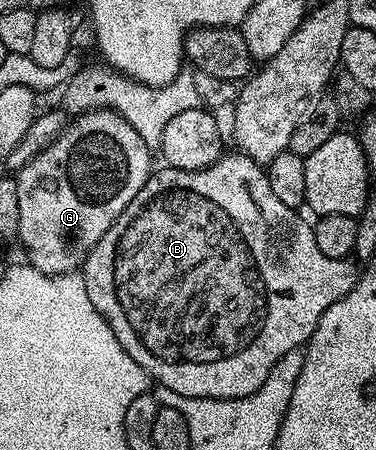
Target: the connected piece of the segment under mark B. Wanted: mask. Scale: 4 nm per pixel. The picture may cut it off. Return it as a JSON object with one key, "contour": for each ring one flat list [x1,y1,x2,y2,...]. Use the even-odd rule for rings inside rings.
{"contour":[[240,152,222,153,218,162,212,162,205,170,177,170,173,166,165,166,161,170,154,169,143,184,143,188,123,208,123,212,111,224,111,228,95,244,93,251,85,257,83,277,87,296,91,304,107,320,111,332,115,332,115,340,123,344,127,356,135,360,149,375,157,386,171,388,171,392,179,392,179,396,195,396,196,398,242,398,251,396,267,380,271,368,291,348,302,348,315,332,323,312,335,304,335,300,345,298,351,288,355,288,359,277,359,266,349,258,325,258,323,252,317,250,312,225,300,218,298,211,292,206,283,204,271,189,266,167,262,163,251,160]]}

